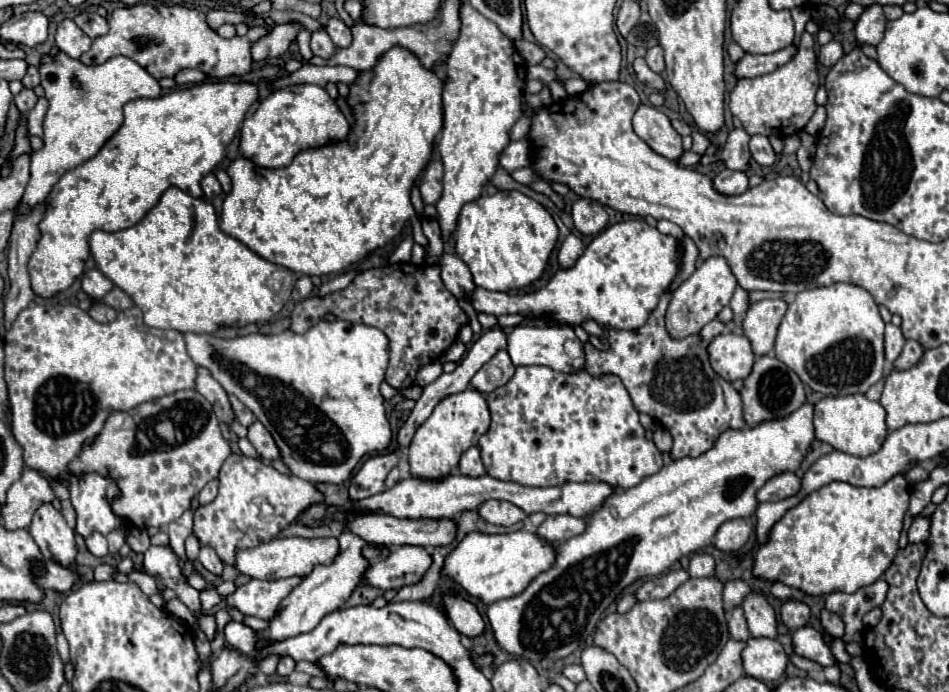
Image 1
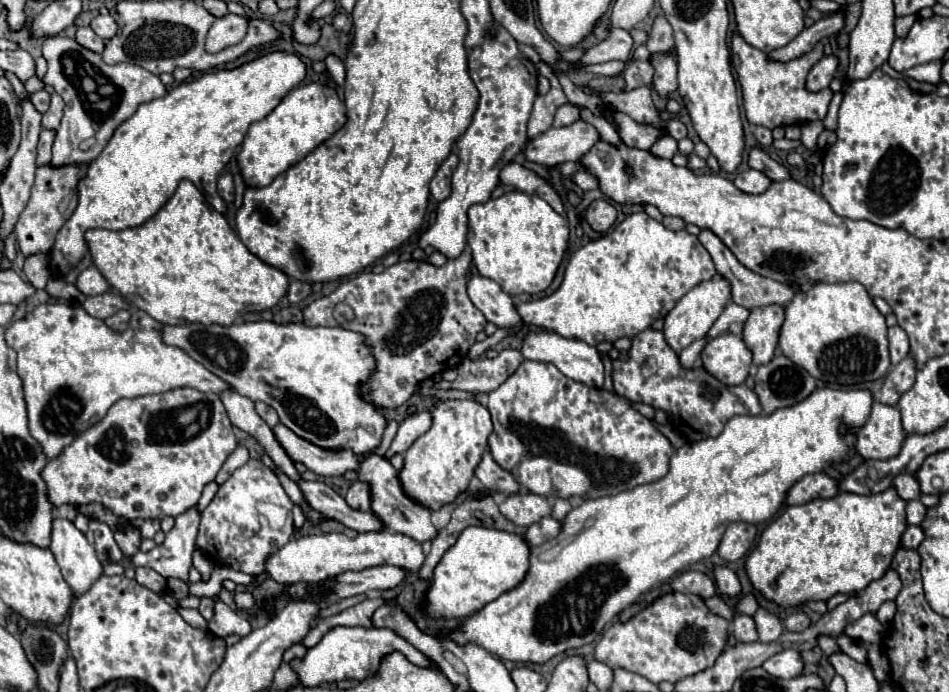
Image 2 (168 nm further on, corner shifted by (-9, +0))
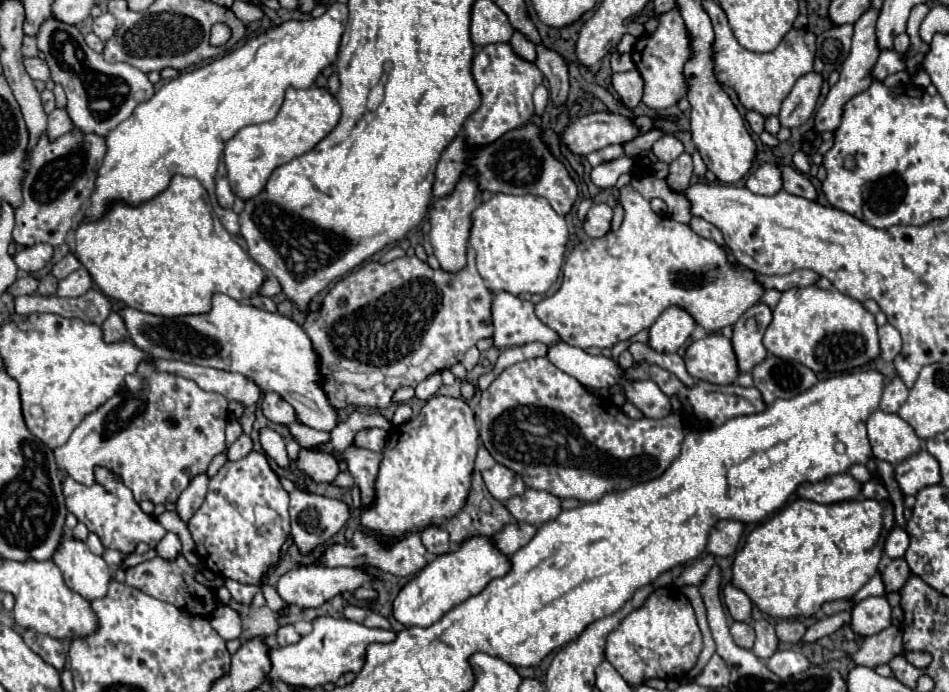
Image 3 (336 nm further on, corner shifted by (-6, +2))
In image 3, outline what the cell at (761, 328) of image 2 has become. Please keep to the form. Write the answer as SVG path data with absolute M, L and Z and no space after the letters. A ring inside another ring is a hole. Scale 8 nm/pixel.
M756 304L748 308L734 324L732 348L738 360L738 368L742 372L750 372L756 364L760 364L766 358L762 336L770 322L772 322L772 310L766 304Z

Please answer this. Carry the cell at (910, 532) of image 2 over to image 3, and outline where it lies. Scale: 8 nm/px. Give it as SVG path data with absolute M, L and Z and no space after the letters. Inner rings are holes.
M894 528L890 532L890 536L886 538L886 544L884 544L884 554L888 554L888 558L902 558L904 552L908 548L908 534L906 530L902 528Z

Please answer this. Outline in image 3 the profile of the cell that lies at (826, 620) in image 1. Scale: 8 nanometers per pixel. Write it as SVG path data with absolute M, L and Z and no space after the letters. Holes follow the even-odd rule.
M870 596L860 600L852 610L852 630L860 636L872 636L892 624L892 608L886 596Z

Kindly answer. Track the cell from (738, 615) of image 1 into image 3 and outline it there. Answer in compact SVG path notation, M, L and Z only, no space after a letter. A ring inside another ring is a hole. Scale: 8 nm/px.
M734 622L732 628L730 628L730 634L732 634L734 642L736 642L740 648L750 650L750 648L754 646L754 628L752 628L752 624Z

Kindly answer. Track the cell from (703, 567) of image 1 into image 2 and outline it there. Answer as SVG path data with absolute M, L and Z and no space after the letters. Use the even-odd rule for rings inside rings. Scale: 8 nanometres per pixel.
M715 566L713 580L715 580L717 590L725 596L737 596L741 592L741 586L739 586L739 580L737 580L735 572L727 566Z

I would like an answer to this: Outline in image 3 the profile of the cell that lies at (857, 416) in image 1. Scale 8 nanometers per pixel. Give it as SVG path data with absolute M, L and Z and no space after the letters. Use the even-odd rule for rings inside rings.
M876 410L868 418L868 438L874 456L890 462L892 466L920 452L920 438L898 414Z

